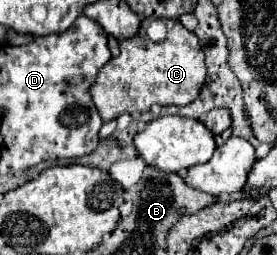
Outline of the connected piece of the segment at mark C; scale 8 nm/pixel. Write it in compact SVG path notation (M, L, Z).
M167 19L167 37L161 43L153 43L147 37L145 25L139 29L139 33L133 39L121 41L121 55L113 57L97 75L95 85L91 87L93 101L99 109L99 115L103 121L117 119L125 111L147 111L151 105L187 105L199 97L199 91L203 89L205 77L207 77L207 67L205 67L205 55L199 45L199 39L195 33L187 31L179 21Z

